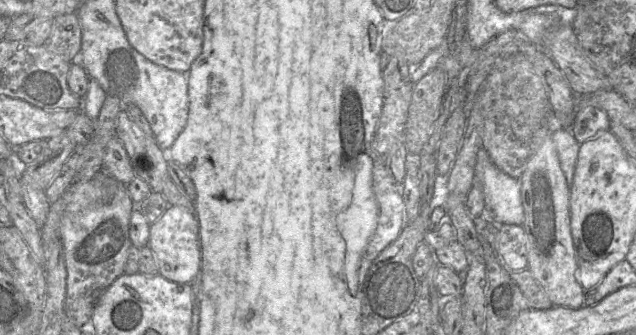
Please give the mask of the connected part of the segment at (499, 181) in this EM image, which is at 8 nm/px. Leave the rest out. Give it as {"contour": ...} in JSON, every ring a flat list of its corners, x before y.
{"contour":[[482,147,478,150,476,156,475,180,482,186,486,213,489,213,498,225,523,224,524,212,521,200,520,179,513,178,496,167,490,159,487,151]]}

